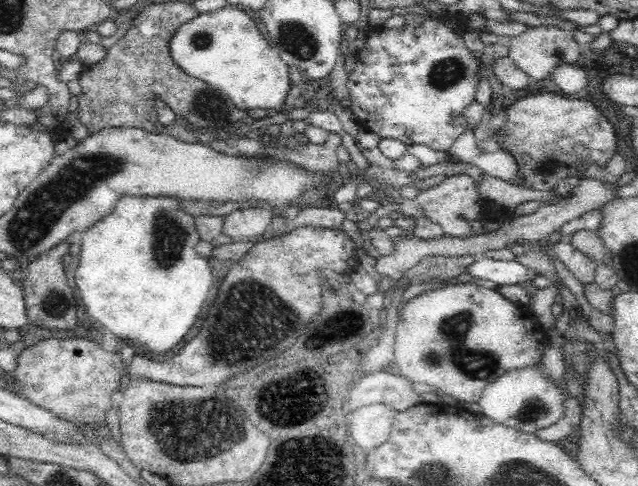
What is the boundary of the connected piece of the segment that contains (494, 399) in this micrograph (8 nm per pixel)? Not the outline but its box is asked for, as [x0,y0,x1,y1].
[478,367,564,434]

